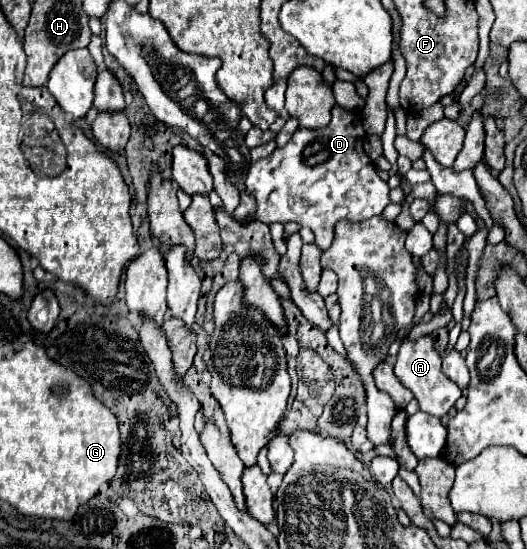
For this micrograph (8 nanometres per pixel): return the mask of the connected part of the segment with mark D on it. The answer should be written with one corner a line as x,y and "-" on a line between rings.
334,106
332,120
324,128
298,128
290,142
282,148
276,148
270,156
260,158
250,166
246,188
250,194
254,194
258,208
254,214
254,220
258,218
264,224
274,222
296,222
300,226
310,228
316,234
316,246
320,250
326,250
332,244
334,238
334,224
342,218
346,220
366,220
370,216
382,214
382,210
390,204
388,198
388,184
378,176
374,162
364,152
364,140
366,132
362,128
362,118
358,112
346,110
342,106

